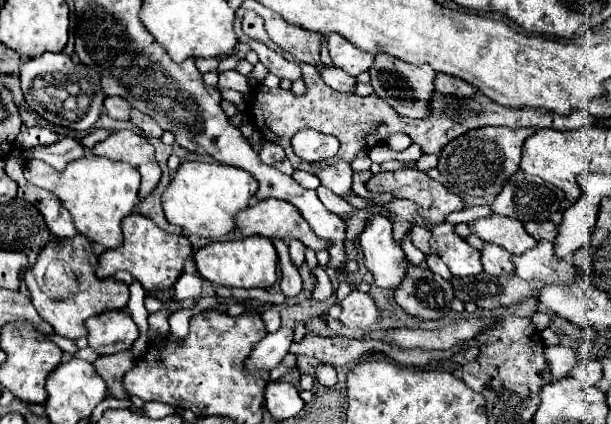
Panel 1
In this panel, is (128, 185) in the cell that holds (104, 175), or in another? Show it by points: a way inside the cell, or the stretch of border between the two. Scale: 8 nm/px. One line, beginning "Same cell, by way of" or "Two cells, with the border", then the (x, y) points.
Same cell, by way of (119, 181)

